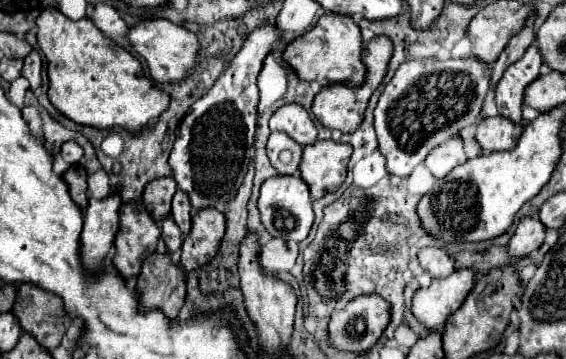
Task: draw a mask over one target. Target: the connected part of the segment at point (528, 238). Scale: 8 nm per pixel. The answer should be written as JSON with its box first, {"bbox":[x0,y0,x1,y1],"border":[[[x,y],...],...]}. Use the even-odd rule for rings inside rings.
{"bbox":[510,216,546,256],"border":[[[524,216],[518,222],[516,232],[510,240],[510,254],[512,256],[528,256],[530,252],[534,252],[542,246],[544,238],[546,238],[546,226],[532,216]]]}

